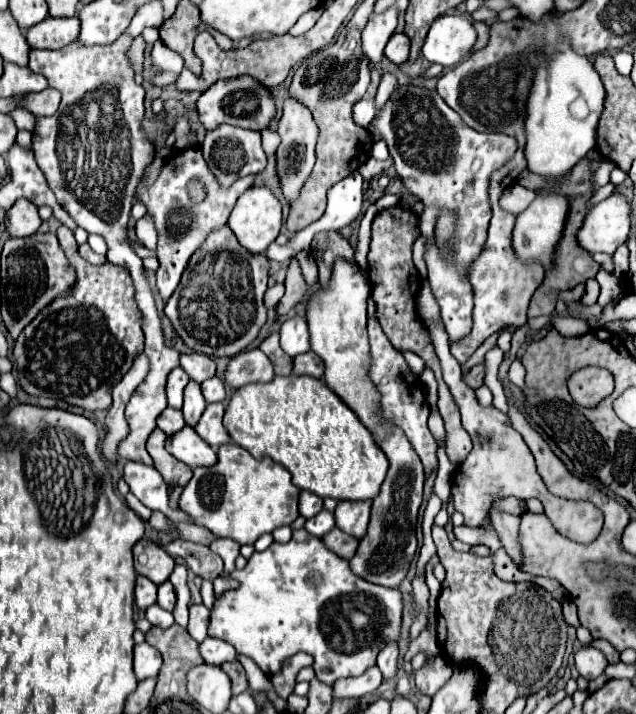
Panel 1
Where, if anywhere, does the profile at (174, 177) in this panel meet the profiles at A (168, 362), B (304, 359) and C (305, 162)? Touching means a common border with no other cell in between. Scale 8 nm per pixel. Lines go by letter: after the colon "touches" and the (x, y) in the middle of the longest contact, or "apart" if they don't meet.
A: touches (135, 189)
B: apart
C: apart

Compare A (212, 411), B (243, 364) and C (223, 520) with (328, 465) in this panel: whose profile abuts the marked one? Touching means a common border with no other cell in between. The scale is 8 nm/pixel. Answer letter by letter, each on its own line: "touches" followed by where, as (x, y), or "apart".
A: touches (224, 427)
B: touches (255, 382)
C: touches (271, 459)

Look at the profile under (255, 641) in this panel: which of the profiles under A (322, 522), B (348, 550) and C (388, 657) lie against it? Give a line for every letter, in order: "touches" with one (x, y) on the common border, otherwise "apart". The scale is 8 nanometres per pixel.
A: touches (312, 534)
B: touches (333, 551)
C: touches (383, 646)

